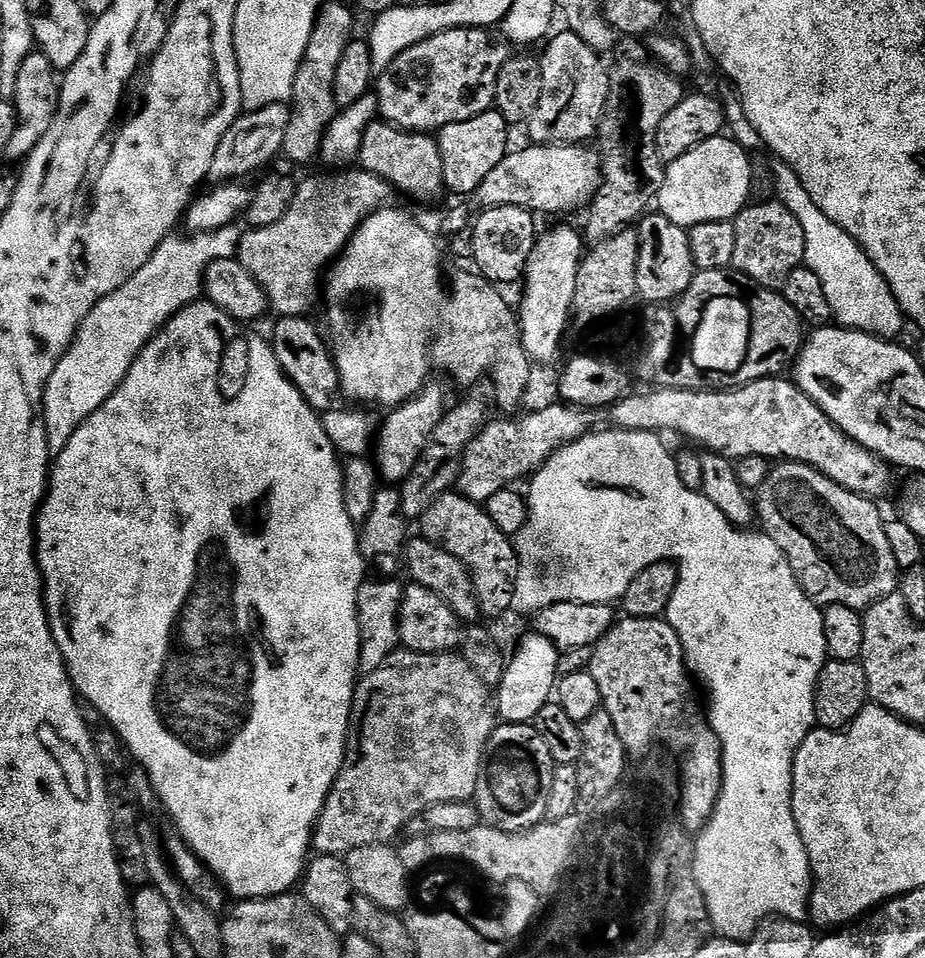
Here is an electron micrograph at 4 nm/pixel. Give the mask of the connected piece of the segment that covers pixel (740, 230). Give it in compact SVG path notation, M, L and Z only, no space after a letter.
M769 198L765 204L749 203L734 217L732 268L763 288L783 289L786 278L804 264L804 225L801 217L786 210L775 198Z

